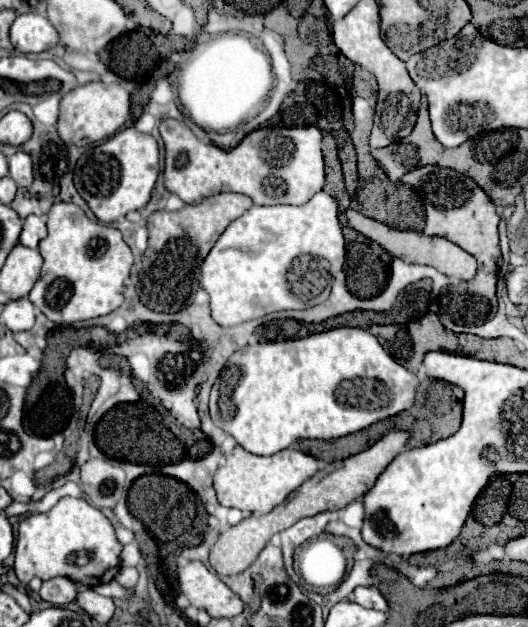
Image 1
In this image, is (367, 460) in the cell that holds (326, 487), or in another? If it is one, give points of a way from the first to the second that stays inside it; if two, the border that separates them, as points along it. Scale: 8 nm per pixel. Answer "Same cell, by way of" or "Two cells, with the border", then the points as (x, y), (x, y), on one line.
Same cell, by way of (347, 474)

